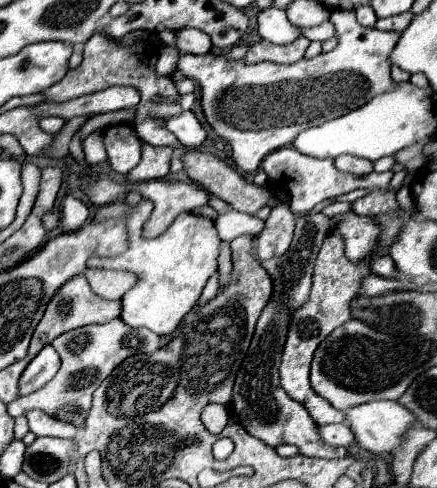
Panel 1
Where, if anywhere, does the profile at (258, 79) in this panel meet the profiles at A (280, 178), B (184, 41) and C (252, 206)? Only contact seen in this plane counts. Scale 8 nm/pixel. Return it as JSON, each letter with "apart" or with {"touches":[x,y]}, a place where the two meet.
{"A":{"touches":[272,151]},"B":{"touches":[195,54]},"C":{"touches":[238,170]}}

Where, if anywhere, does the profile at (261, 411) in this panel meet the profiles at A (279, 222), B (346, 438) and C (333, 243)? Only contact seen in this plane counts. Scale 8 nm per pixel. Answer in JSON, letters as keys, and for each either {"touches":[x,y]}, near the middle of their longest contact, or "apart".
{"A":{"touches":[289,246]},"B":{"touches":[322,439]},"C":{"touches":[287,335]}}

